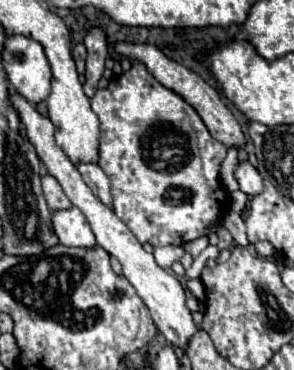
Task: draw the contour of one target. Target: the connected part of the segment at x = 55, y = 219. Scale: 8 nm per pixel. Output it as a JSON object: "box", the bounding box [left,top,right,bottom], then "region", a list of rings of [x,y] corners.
{"box":[52,209,96,249],"region":[[[66,209],[66,211],[54,211],[52,213],[52,225],[54,233],[58,235],[60,243],[66,247],[82,247],[82,249],[94,249],[96,239],[94,233],[82,217],[80,209]]]}

